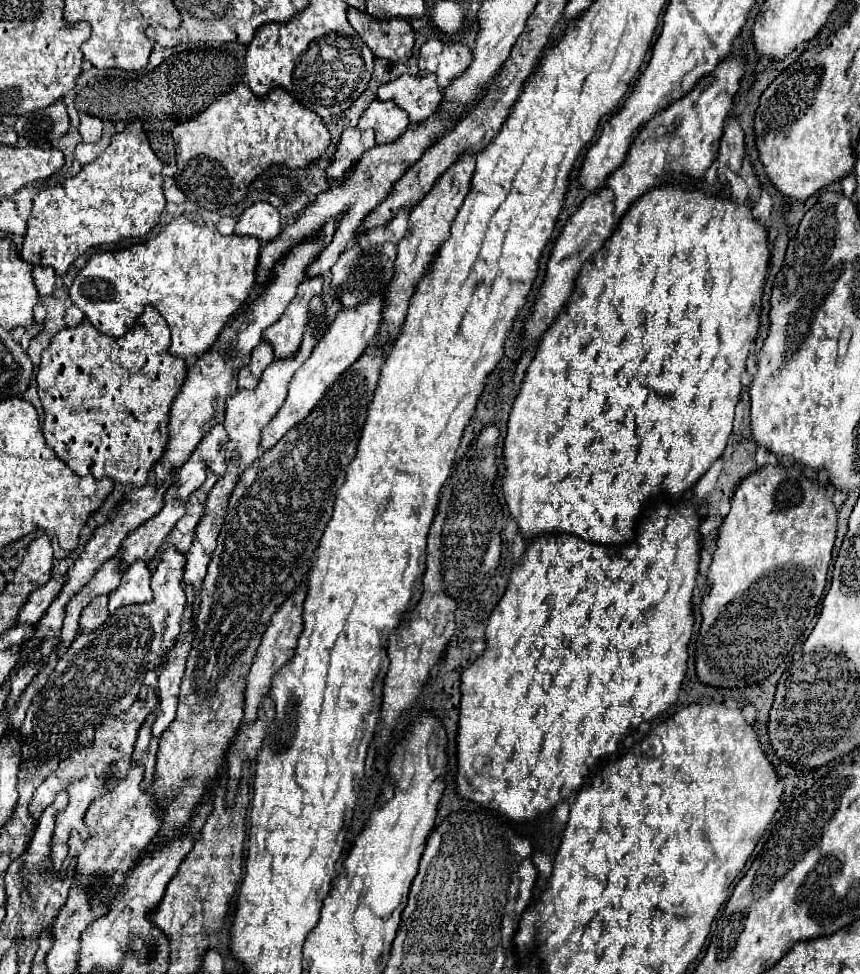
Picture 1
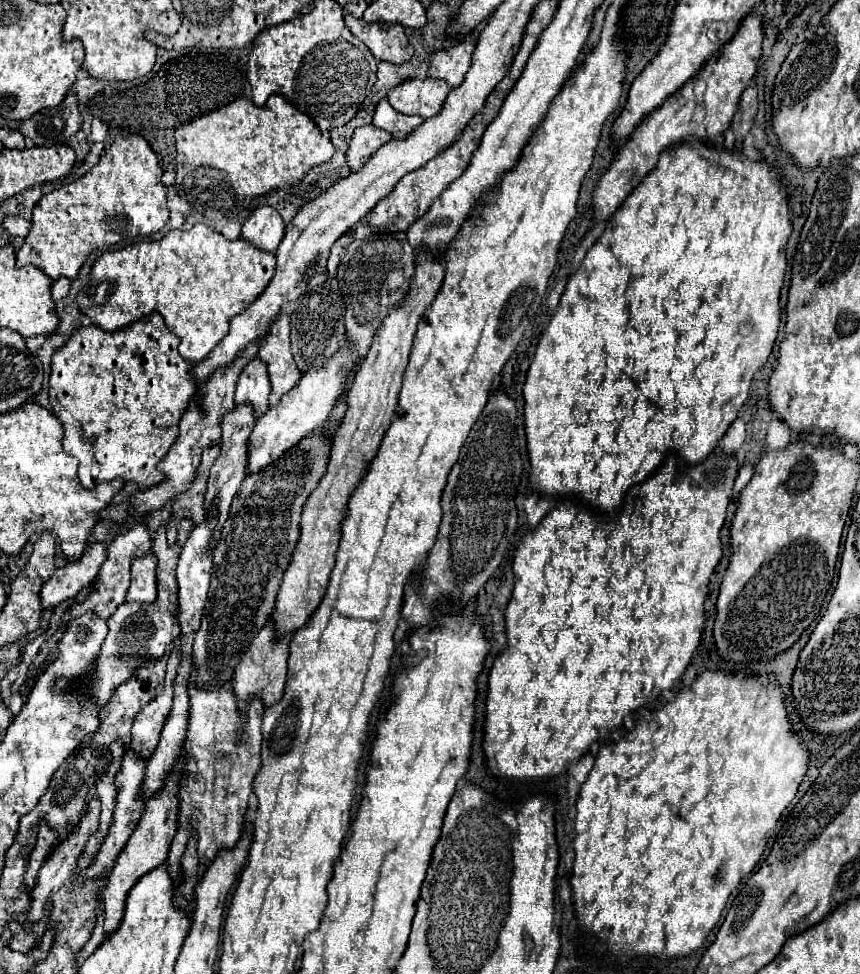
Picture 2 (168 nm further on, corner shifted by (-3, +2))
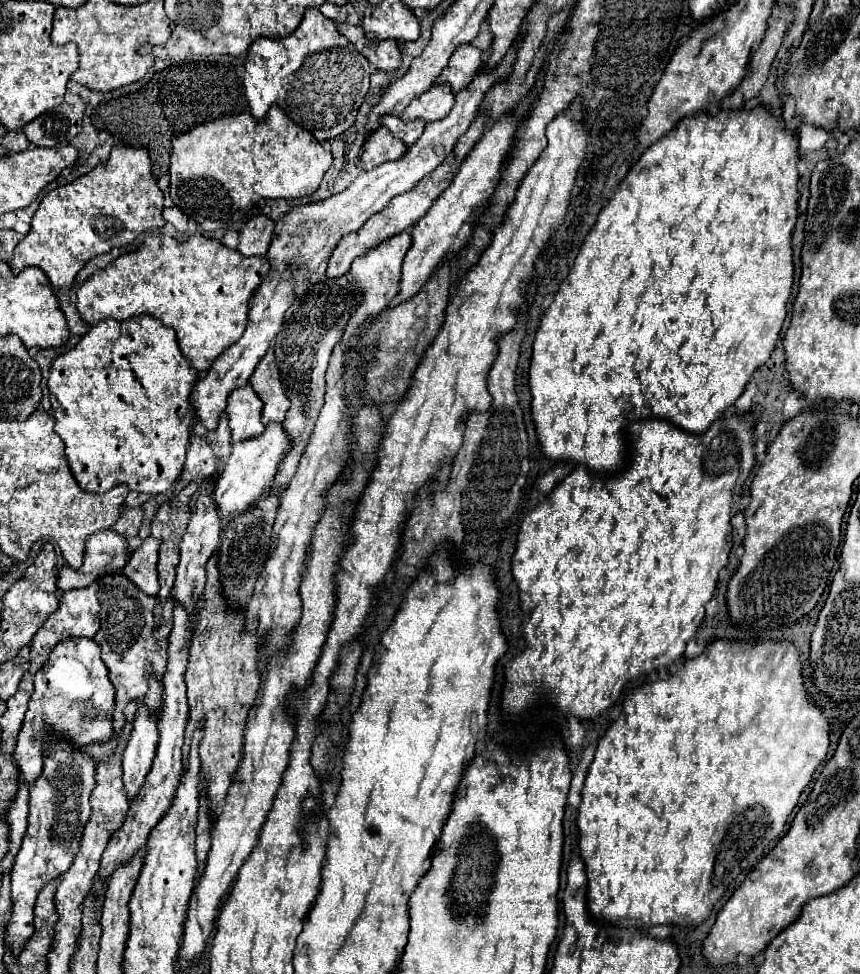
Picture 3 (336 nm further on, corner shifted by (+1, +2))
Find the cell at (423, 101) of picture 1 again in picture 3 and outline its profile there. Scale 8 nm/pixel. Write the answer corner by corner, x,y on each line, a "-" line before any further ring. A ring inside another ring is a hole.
433,85
427,93
415,97
403,111
401,119
403,121
415,121
415,119
425,119
425,121
439,121
449,115
451,107
455,103
455,95
451,93
451,87
445,85

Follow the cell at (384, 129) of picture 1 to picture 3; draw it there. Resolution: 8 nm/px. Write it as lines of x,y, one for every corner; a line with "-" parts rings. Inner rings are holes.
397,117
397,129
393,129
393,135
399,137
405,145
411,145
411,143
415,143
415,141
421,137
423,129
425,129
425,121
423,121
423,119
405,123
405,121
401,121
401,119

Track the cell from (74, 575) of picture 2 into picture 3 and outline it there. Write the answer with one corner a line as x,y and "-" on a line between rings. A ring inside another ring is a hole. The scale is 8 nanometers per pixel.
111,529
93,533
87,537
85,561
81,569
73,571
71,567
63,567
59,571
57,585
61,591
87,587
101,575
121,571
129,561
129,555
131,555
129,543
121,533
115,533

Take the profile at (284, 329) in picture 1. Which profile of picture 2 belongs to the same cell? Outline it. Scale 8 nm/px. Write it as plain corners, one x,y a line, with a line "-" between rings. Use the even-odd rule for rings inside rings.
285,313
279,315
271,325
269,335
263,339
259,347
259,359
263,359
269,369
269,379
271,379
271,389
273,389
269,403
273,407
291,387
295,387
295,383
301,377
301,371
295,365
295,359
291,353
289,321
291,319

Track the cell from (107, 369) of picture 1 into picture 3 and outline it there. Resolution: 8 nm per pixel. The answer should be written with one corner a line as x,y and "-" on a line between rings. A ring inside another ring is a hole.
137,315
125,321
103,319
73,349
59,355
49,375
55,433
65,443
65,457
79,487
89,493
107,493
125,483
129,489
149,495
167,491
183,471
189,431
195,423
191,391
197,379
199,373
191,371
179,351
175,331
151,315

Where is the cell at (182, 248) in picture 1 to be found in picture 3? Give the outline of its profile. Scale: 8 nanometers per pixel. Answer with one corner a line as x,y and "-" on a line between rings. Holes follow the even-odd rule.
169,233
151,235
143,241
143,245
133,251
117,257
105,269
93,273
83,287
77,291
77,309
85,323
95,325
101,319
125,321
127,317
149,313
157,317
163,325
173,327
179,339
179,347
183,355
189,359
191,369
207,371
215,357
221,355
223,349
233,345
247,327
247,307
249,299
263,283
269,273
269,261
265,257
243,257
239,251
227,249
221,241
213,237
205,237
201,233
191,235
187,241
177,241

